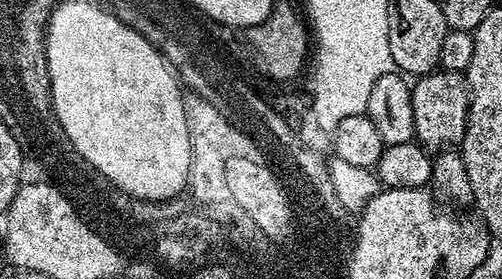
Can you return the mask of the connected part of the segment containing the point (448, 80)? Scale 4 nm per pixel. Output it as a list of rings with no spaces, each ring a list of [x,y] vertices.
[[[437,68],[411,83],[415,141],[429,152],[456,148],[464,141],[468,123],[468,87],[463,73]]]

